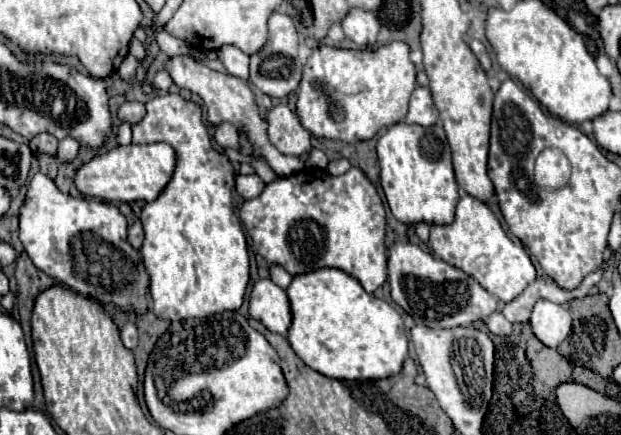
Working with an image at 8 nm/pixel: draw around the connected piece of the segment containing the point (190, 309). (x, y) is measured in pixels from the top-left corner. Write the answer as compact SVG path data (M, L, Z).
M179 94L155 96L147 102L147 116L133 126L133 144L167 142L177 152L177 166L171 182L155 202L141 212L145 240L141 256L151 278L153 312L161 320L179 322L187 318L209 318L211 314L235 312L241 308L249 284L249 254L239 218L233 212L233 166L225 154L219 154L207 134L201 108L183 100Z

